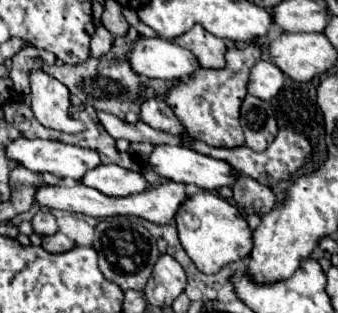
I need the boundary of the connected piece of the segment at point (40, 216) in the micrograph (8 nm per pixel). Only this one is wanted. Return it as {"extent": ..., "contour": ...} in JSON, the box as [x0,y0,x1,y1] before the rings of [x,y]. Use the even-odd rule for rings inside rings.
{"extent":[31,212,57,236],"contour":[[[37,212],[31,222],[33,222],[33,230],[35,230],[39,236],[57,230],[57,218],[55,218],[51,212]]]}

